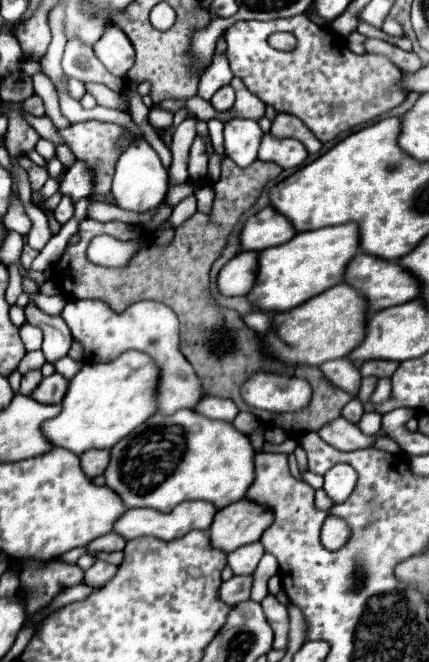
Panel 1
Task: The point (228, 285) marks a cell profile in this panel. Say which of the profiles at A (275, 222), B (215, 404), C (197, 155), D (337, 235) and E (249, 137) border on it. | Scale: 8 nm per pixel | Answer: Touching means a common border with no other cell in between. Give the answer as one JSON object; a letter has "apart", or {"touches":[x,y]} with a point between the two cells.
{"A":{"touches":[249,250]},"B":"apart","C":"apart","D":{"touches":[255,275]},"E":"apart"}

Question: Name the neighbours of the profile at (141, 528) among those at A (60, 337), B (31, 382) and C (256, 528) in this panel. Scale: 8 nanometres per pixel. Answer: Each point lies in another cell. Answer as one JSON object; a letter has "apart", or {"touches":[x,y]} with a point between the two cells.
{"A":"apart","B":"apart","C":{"touches":[213,519]}}

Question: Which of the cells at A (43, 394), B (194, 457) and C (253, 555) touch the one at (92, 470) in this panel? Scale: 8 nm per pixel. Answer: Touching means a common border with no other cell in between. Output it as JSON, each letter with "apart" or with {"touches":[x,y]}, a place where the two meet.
{"A":"apart","B":{"touches":[108,462]},"C":"apart"}

